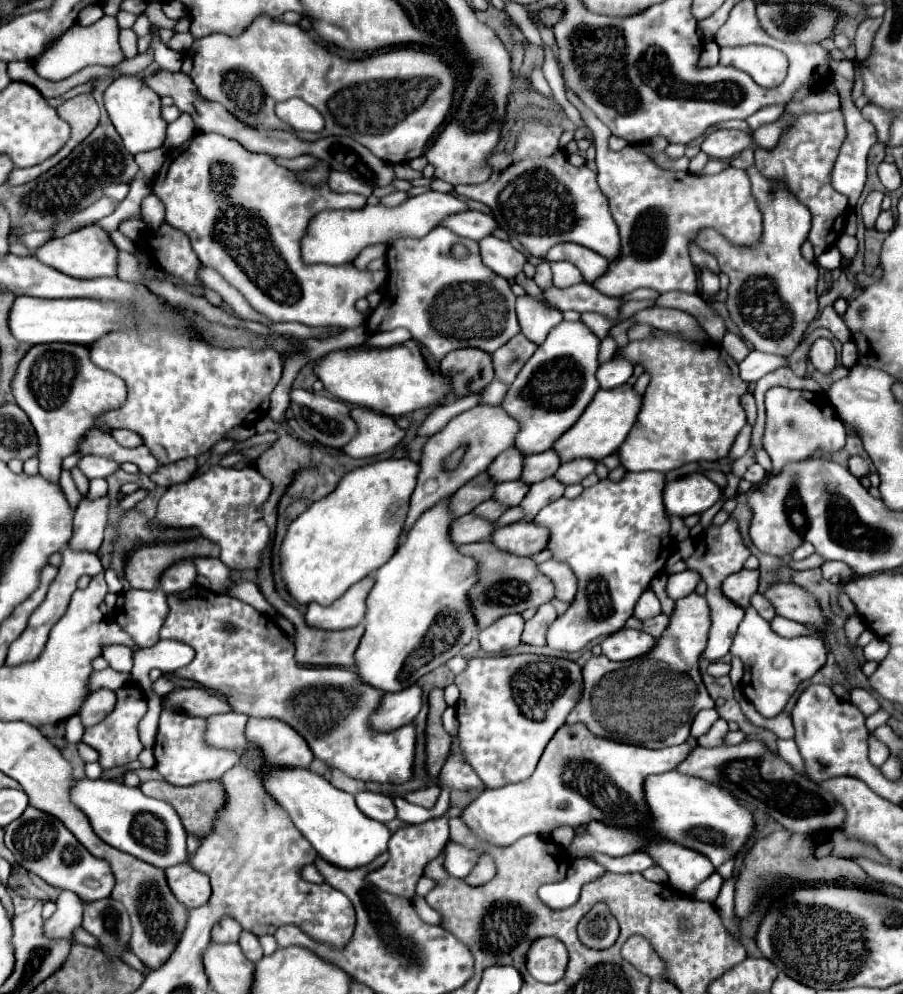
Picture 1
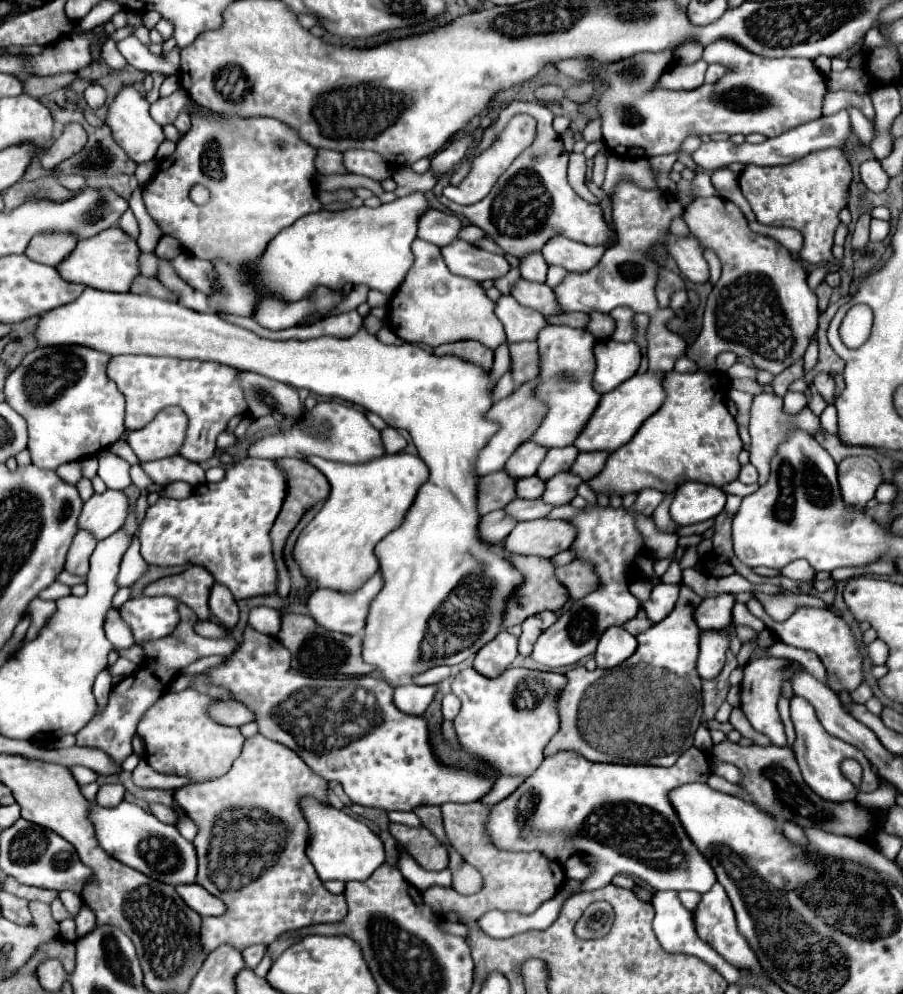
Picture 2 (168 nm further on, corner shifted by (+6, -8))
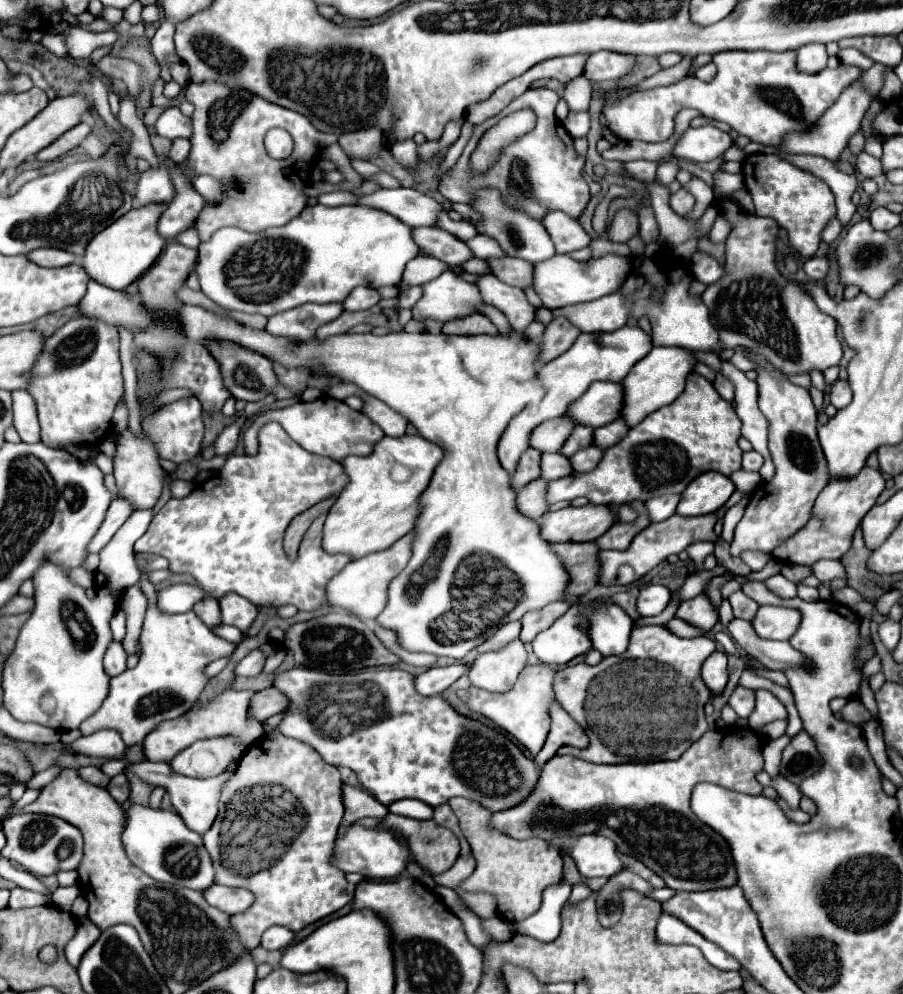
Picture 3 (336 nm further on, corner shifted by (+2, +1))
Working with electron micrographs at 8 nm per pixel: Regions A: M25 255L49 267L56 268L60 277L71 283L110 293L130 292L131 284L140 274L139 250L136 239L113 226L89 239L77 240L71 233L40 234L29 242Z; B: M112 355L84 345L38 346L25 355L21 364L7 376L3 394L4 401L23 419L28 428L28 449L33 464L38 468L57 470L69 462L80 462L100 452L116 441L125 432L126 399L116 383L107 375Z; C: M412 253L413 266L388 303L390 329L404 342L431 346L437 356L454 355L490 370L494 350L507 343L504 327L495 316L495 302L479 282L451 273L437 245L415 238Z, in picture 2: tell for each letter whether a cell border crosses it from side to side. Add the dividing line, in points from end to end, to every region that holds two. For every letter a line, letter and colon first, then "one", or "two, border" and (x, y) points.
A: two, border (78, 240), (74, 248), (56, 268)
B: one
C: two, border (434, 348), (438, 344), (473, 339), (479, 340), (493, 350)

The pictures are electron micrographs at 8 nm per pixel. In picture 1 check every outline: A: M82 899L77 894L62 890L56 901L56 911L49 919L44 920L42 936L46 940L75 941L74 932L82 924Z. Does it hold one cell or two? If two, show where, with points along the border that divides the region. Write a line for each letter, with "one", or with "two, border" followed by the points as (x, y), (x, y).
A: one

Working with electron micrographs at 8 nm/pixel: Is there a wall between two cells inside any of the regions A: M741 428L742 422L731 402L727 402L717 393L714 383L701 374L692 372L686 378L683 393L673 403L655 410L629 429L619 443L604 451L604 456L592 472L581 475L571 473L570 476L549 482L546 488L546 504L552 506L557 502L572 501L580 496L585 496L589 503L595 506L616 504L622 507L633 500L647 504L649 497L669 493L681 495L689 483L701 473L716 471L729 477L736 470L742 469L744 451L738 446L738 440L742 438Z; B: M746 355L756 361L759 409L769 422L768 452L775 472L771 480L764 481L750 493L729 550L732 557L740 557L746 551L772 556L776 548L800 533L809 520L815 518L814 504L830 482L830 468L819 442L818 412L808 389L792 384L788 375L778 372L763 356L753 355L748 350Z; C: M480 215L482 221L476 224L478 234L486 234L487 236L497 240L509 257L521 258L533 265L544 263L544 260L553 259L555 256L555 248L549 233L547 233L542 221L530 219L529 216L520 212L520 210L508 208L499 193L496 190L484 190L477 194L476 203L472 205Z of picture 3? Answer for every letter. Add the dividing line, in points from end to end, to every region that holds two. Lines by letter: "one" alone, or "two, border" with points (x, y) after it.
A: one
B: one
C: one

